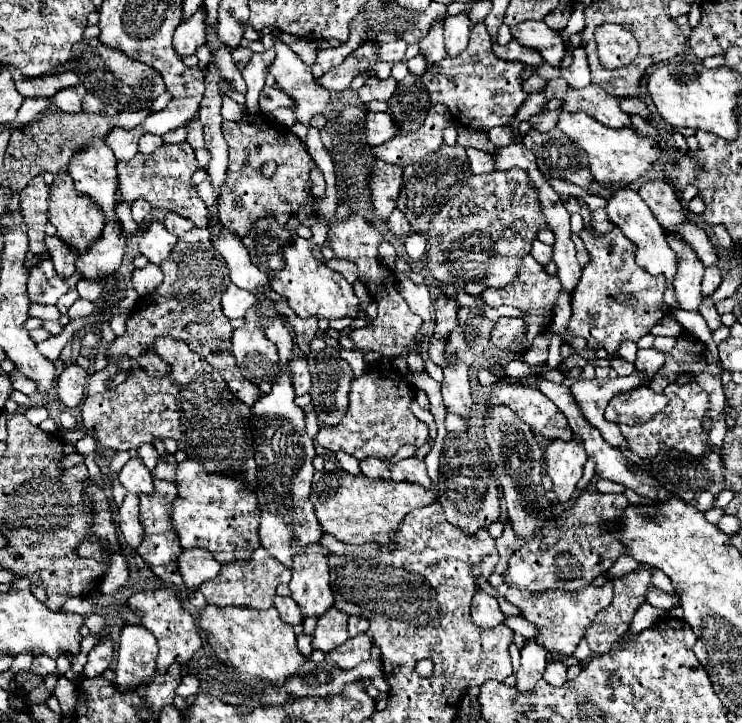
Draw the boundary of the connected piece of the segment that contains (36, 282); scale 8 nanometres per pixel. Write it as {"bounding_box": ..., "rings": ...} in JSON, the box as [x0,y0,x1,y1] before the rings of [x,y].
{"bounding_box":[28,259,80,305],"rings":[[[42,259],[30,269],[30,279],[28,279],[28,297],[32,303],[42,303],[42,305],[56,305],[56,301],[68,293],[70,289],[76,287],[80,281],[80,275],[74,273],[68,279],[56,279],[56,271],[50,263],[50,259]]]}

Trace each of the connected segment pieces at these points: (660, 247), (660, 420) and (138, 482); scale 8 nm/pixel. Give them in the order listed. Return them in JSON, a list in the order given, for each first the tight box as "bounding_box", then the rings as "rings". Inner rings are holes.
[{"bounding_box":[606,187,676,283],"rings":[[[618,187],[610,199],[606,199],[606,213],[610,217],[610,221],[622,229],[622,233],[636,243],[636,263],[640,267],[644,267],[646,271],[650,271],[652,275],[664,275],[666,281],[672,283],[674,275],[676,275],[676,255],[672,251],[672,247],[666,241],[664,229],[660,227],[660,223],[656,221],[656,217],[652,215],[650,207],[642,201],[642,197],[632,191],[630,187]]]},{"bounding_box":[619,383,712,459],"rings":[[[672,383],[664,389],[663,393],[669,400],[668,405],[664,411],[654,415],[648,423],[638,426],[619,424],[621,433],[624,433],[630,449],[642,459],[652,459],[654,455],[658,455],[662,451],[670,451],[670,449],[676,449],[680,453],[688,453],[694,457],[702,457],[702,455],[710,453],[712,449],[708,445],[706,431],[700,425],[702,415],[706,413],[708,403],[710,403],[710,397],[706,395],[706,391],[702,391],[702,387],[698,387],[698,383],[686,383],[686,385]]]},{"bounding_box":[118,459,154,493],"rings":[[[130,459],[120,475],[118,475],[120,483],[130,491],[130,493],[150,493],[154,491],[154,479],[152,479],[152,473],[148,471],[148,467],[140,461],[140,459]]]}]

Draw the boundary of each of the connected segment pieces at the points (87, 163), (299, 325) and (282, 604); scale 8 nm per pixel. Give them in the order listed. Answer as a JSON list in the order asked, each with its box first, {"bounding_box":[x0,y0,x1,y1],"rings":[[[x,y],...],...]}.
[{"bounding_box":[68,139,120,223],"rings":[[[94,139],[86,151],[74,155],[74,159],[70,161],[68,167],[70,177],[74,179],[76,185],[76,193],[84,195],[88,199],[92,199],[100,211],[104,213],[104,221],[106,223],[120,223],[118,215],[116,215],[116,207],[118,207],[118,171],[116,171],[116,157],[110,151],[110,147],[102,141],[102,139]]]},{"bounding_box":[266,288,318,353],"rings":[[[271,288],[266,291],[266,296],[274,301],[274,306],[278,307],[278,311],[288,319],[292,331],[294,331],[294,339],[296,345],[302,349],[302,353],[308,353],[308,343],[314,339],[314,333],[318,331],[318,319],[302,319],[298,317],[286,303],[286,299],[280,297]]]},{"bounding_box":[274,597,302,625],"rings":[[[274,597],[274,607],[278,609],[282,621],[288,625],[298,625],[302,623],[302,611],[298,611],[298,603],[294,603],[292,597]]]}]

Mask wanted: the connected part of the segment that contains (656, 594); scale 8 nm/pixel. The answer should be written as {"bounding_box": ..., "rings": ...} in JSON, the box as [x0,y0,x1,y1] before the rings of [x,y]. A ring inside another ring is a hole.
{"bounding_box":[646,587,680,611],"rings":[[[652,587],[650,593],[646,595],[646,601],[648,601],[650,605],[654,605],[654,607],[660,607],[660,609],[664,609],[664,611],[670,611],[670,609],[674,609],[674,607],[680,605],[680,595],[678,595],[678,593],[672,593],[672,595],[670,595],[670,593],[662,591],[662,589]]]}

